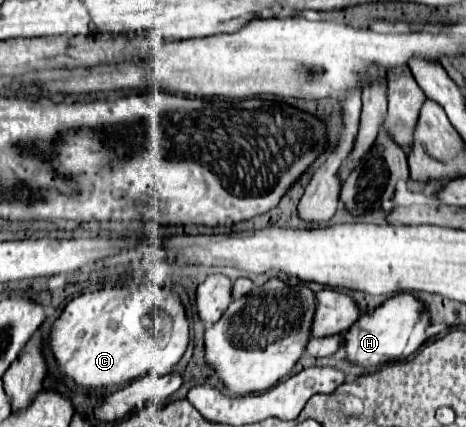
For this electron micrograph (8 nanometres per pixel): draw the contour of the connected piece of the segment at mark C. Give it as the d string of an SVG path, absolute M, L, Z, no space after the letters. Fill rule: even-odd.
M134 286L104 288L100 292L80 294L78 298L66 304L58 320L52 324L48 346L58 364L58 372L74 380L76 386L86 390L120 386L146 374L158 374L158 376L170 374L188 346L188 320L184 314L184 306L170 290L156 290L146 286L144 288L134 288ZM160 314L170 318L168 330L166 330L166 324L162 324Z

